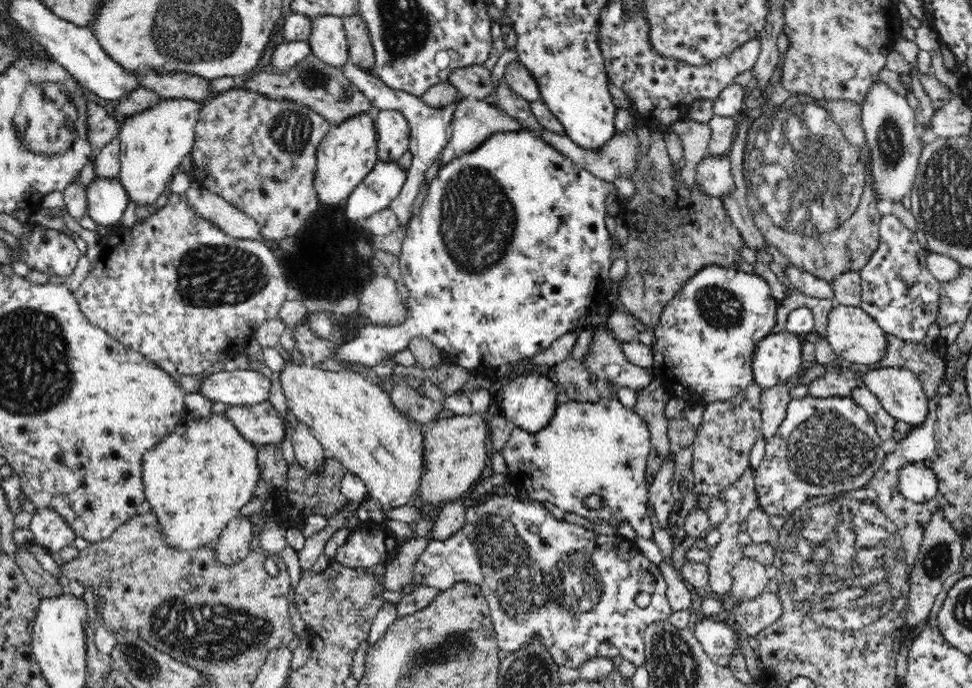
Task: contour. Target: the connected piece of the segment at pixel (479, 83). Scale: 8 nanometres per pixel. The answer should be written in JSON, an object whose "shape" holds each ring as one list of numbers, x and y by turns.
{"shape":[[473,65,458,68,450,74,449,81,463,98,484,100,495,93,492,71,486,66]]}

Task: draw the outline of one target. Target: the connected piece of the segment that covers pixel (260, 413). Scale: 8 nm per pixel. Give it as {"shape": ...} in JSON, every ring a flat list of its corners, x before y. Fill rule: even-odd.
{"shape":[[269,401,253,406,228,407,222,415,238,429,248,442,258,447,281,444,286,426]]}

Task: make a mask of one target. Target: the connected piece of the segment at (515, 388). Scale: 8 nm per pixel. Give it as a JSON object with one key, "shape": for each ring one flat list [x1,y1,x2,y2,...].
{"shape":[[522,374,519,377,512,377,510,382,502,389,502,415,506,417,515,428,521,428,534,434,542,430,552,420,556,410,558,399,558,389,554,381,548,376]]}

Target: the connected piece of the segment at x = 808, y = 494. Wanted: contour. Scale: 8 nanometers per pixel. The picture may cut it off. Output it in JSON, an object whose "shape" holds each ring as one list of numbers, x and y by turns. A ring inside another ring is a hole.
{"shape":[[807,394,802,399,791,400,784,421,765,444,762,464,755,470,760,508,769,516,791,519,800,513,802,506,811,498,834,496,866,486,873,474,883,466,887,456,882,451,882,441,868,413,852,397,814,398]]}

